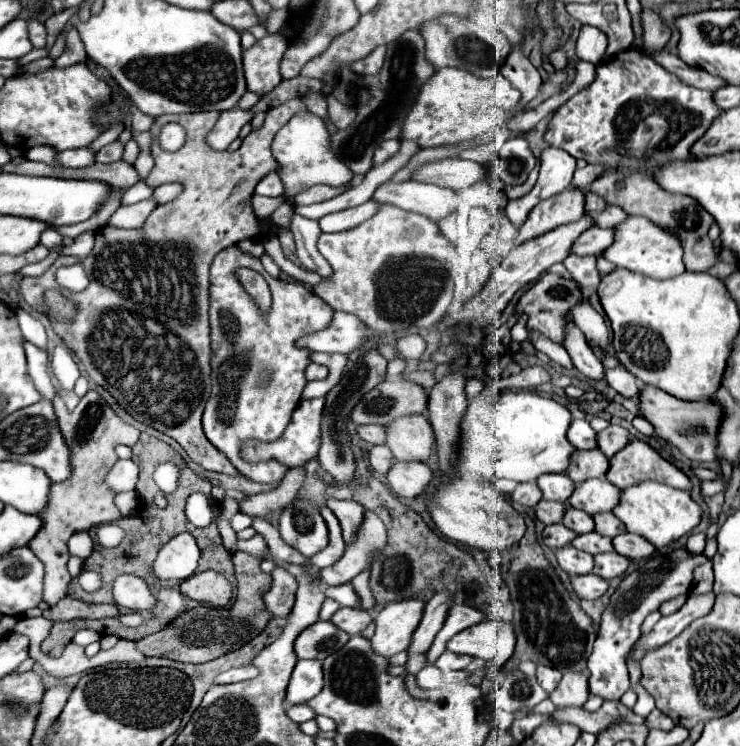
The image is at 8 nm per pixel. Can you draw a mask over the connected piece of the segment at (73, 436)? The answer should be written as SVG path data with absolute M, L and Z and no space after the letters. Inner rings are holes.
M90 390L72 412L66 410L60 396L56 396L52 404L64 440L72 452L72 476L62 484L54 484L54 488L50 490L50 508L42 514L44 520L42 532L38 532L38 536L28 544L28 548L42 560L46 568L44 602L48 606L56 606L68 594L68 584L72 580L72 576L66 570L66 562L70 558L66 546L68 538L76 532L88 532L94 526L116 522L122 518L120 510L114 504L114 492L108 490L104 478L118 460L116 446L118 444L132 446L140 436L140 430L118 418L96 390ZM80 468L84 468L84 472L80 472Z

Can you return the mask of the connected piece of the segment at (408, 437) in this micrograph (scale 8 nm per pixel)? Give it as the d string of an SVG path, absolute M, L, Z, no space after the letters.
M402 416L402 420L394 420L388 428L386 446L392 450L396 460L406 462L428 462L434 452L434 430L426 416Z

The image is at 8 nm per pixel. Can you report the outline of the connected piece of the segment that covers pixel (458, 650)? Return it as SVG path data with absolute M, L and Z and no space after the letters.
M484 620L468 630L462 630L448 642L448 650L454 654L468 654L484 660L498 658L502 666L512 658L514 646L516 646L514 626L502 620Z

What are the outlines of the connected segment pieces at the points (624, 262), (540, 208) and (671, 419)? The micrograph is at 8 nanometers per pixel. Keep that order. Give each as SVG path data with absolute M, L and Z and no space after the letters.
M630 216L626 222L618 224L618 240L604 252L604 258L610 260L614 266L628 268L632 272L656 278L656 280L668 280L684 272L682 262L682 242L676 234L660 228L658 224L650 222L642 216Z
M566 188L566 192L546 198L530 210L514 244L522 244L526 240L542 236L562 224L576 222L582 216L582 212L584 212L584 192L576 188Z
M644 386L640 390L640 412L654 426L654 432L660 438L672 442L690 460L712 462L716 458L714 456L716 432L718 432L718 424L722 420L722 412L710 400L686 402L686 400L674 398L654 386Z

